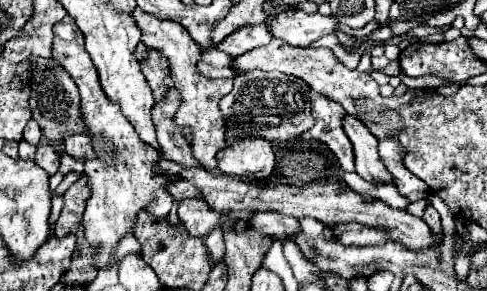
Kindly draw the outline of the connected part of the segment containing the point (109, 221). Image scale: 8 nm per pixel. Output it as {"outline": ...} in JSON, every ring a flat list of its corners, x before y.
{"outline":[[66,16,60,22,56,22,52,54,54,54,54,60,72,76,72,80,76,82,80,90,80,118,84,126,88,128,88,132,92,134,92,140,102,138,106,142,112,142,114,146,112,164,106,164,98,152,94,152,94,156,86,158,84,162,84,174,88,176,92,196,86,202,82,224,84,224,86,238,92,244,102,248,100,256,96,258,96,266,104,268,110,264,110,252,116,246,116,242,122,236,132,232,132,224,136,220,138,210,142,208,148,210,150,216,156,216,156,220,168,216,174,202,170,194,170,186,176,184,180,178,170,176,170,174,160,174,156,170,158,162,162,160,162,154,150,144,146,144,144,140,140,140,130,120,120,112,120,106,108,100,108,96,104,94,100,86,100,78,96,76,96,68,84,48,84,36,80,28,76,28,76,22,72,20,72,16]]}

